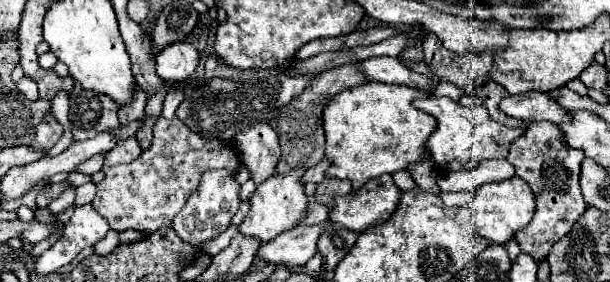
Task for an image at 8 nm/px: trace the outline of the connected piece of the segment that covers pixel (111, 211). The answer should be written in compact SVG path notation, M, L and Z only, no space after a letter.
M169 91L165 95L161 121L155 125L155 143L151 143L151 147L145 149L139 159L129 165L103 167L105 181L97 185L93 207L109 221L111 229L155 233L161 227L171 227L171 219L187 203L187 197L197 191L205 171L227 169L233 177L237 175L241 159L235 159L235 149L231 143L221 139L205 139L203 135L193 133L175 115L183 99L183 91Z

